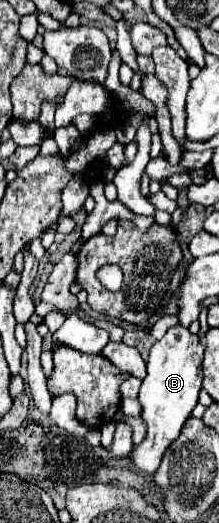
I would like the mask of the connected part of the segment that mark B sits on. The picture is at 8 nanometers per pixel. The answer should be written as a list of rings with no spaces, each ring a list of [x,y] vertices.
[[[172,327],[166,335],[154,343],[150,349],[150,359],[146,363],[146,379],[140,385],[140,405],[142,405],[142,421],[146,425],[146,437],[140,445],[134,445],[130,453],[130,461],[144,471],[146,475],[154,475],[162,461],[162,455],[170,447],[174,439],[178,439],[184,421],[190,417],[192,409],[198,403],[198,393],[202,387],[202,351],[198,335],[192,335],[184,327]]]

